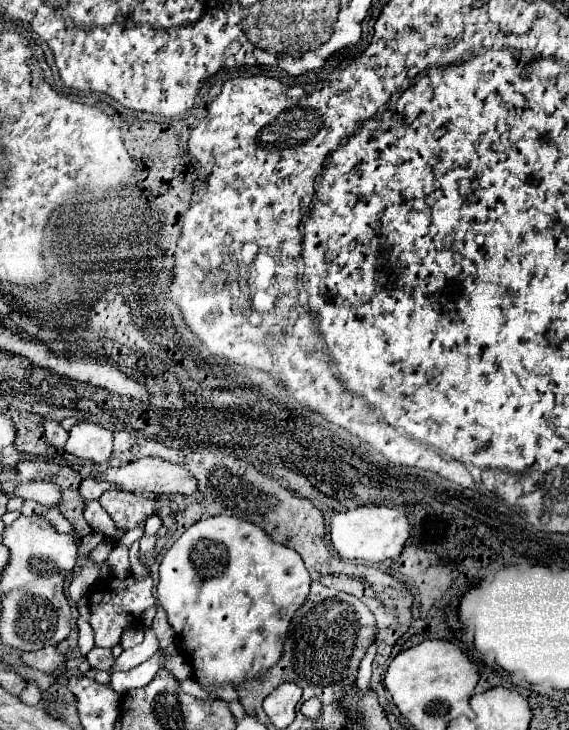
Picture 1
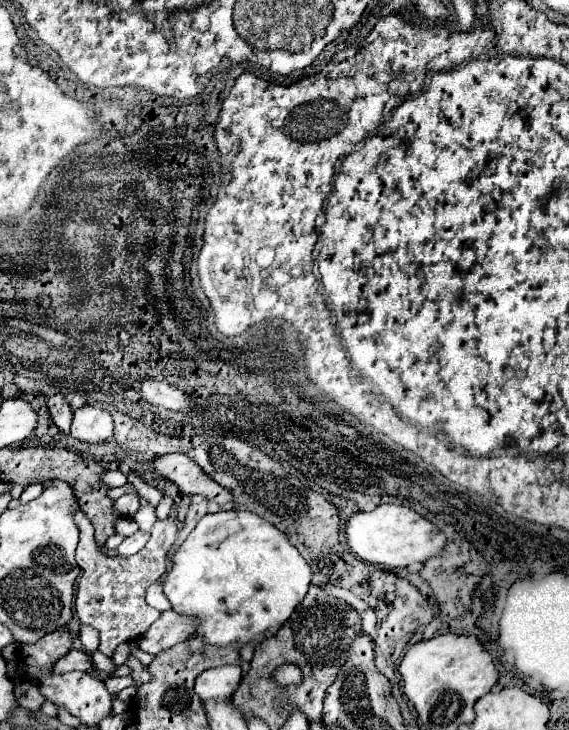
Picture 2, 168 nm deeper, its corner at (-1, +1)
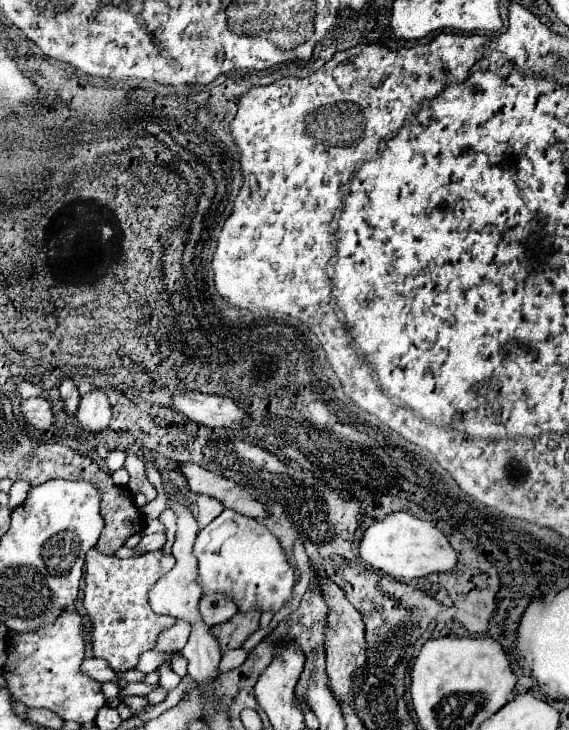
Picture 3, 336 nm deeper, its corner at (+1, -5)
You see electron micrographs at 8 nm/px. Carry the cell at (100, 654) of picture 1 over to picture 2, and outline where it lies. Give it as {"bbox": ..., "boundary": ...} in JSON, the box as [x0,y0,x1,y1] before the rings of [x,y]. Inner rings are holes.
{"bbox":[112,642,134,666],"boundary":[[[126,642],[126,644],[120,644],[120,646],[114,650],[114,656],[112,656],[114,666],[120,666],[120,664],[124,664],[124,662],[126,662],[126,658],[128,658],[128,654],[130,654],[132,646],[134,646],[132,642]]]}

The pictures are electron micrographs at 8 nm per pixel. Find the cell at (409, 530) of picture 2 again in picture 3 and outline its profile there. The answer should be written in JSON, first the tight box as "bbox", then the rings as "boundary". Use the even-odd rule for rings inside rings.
{"bbox":[360,512,458,582],"boundary":[[[394,512],[384,520],[374,522],[360,542],[360,558],[388,576],[404,582],[434,572],[448,572],[458,562],[458,556],[452,550],[448,538],[434,524],[420,520],[410,512]]]}

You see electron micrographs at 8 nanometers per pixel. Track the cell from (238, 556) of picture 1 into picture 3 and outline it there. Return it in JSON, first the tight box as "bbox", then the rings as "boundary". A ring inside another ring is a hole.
{"bbox":[194,510,296,612],"boundary":[[[224,510],[206,528],[200,530],[194,554],[198,558],[200,586],[208,590],[224,590],[238,604],[240,612],[260,610],[278,612],[292,596],[296,584],[294,568],[286,562],[276,536],[256,518]]]}

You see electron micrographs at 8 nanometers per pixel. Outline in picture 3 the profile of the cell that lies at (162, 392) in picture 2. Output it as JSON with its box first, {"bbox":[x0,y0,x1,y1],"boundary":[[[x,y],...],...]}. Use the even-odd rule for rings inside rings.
{"bbox":[172,392,248,426],"boundary":[[[184,392],[176,394],[172,400],[172,408],[184,412],[190,420],[204,426],[232,426],[248,422],[248,414],[230,398],[210,396],[200,392]]]}

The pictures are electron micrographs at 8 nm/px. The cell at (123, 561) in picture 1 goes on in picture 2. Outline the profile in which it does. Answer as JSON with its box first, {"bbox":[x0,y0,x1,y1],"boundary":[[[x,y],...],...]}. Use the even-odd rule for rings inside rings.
{"bbox":[116,532,148,556],"boundary":[[[136,532],[136,534],[132,534],[130,538],[126,538],[118,548],[116,548],[116,552],[120,554],[120,556],[132,556],[132,554],[136,554],[146,542],[148,542],[148,534],[142,534],[142,532]]]}

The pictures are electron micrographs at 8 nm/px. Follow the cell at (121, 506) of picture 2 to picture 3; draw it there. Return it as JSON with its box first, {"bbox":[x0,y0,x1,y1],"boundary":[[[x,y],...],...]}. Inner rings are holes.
{"bbox":[124,454,152,492],"boundary":[[[128,454],[128,456],[126,456],[124,468],[126,468],[128,474],[130,474],[130,484],[128,484],[130,488],[138,488],[138,490],[142,492],[142,490],[146,490],[146,488],[152,486],[152,484],[148,484],[146,480],[142,480],[142,478],[146,478],[144,462],[142,462],[136,454]]]}

